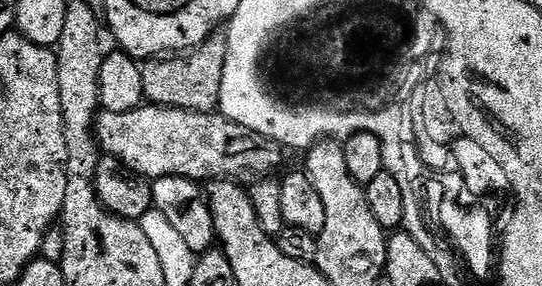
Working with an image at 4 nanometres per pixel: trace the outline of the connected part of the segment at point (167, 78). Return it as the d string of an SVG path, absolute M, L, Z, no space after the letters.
M216 32L186 56L175 56L170 60L144 61L141 66L144 99L156 106L170 106L200 112L218 107L221 78L226 68L226 44L226 37Z

